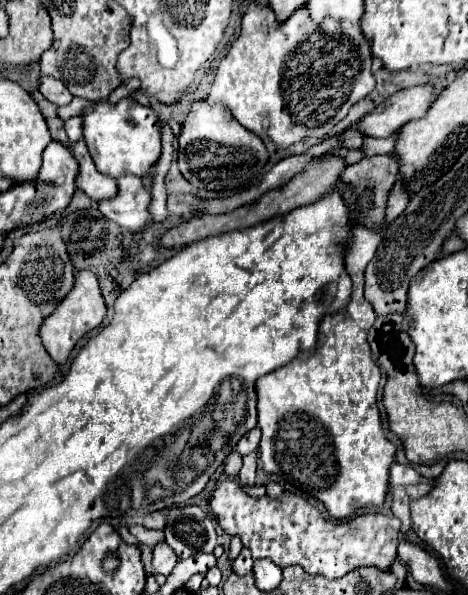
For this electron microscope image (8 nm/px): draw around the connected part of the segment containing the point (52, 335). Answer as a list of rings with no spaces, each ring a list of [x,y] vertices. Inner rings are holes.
[[[80,270],[80,272],[76,272],[76,280],[74,280],[74,286],[68,292],[68,296],[64,296],[64,300],[58,304],[58,308],[48,318],[44,318],[44,322],[40,324],[38,336],[44,344],[44,348],[48,350],[48,354],[54,358],[54,362],[64,364],[68,360],[74,344],[84,334],[94,330],[104,320],[104,316],[106,316],[106,304],[100,294],[100,286],[98,286],[94,272]]]

